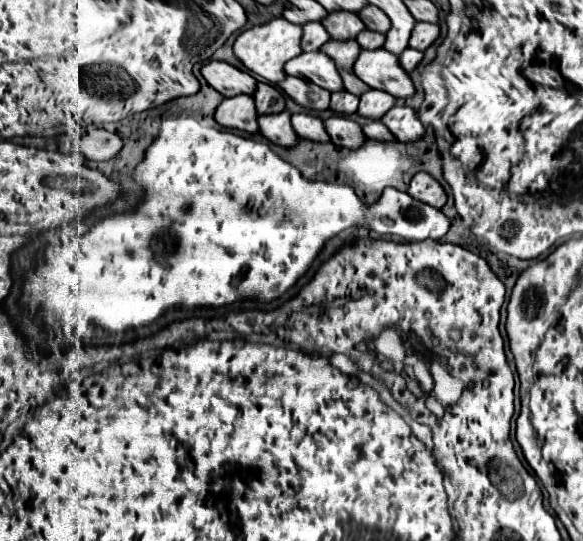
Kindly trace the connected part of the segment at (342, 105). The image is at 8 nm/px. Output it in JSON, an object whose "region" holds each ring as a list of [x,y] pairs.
{"region":[[[347,91],[333,93],[333,103],[331,103],[333,111],[337,111],[341,115],[351,115],[351,113],[357,113],[357,105],[359,105],[359,97],[357,95],[347,93]]]}

